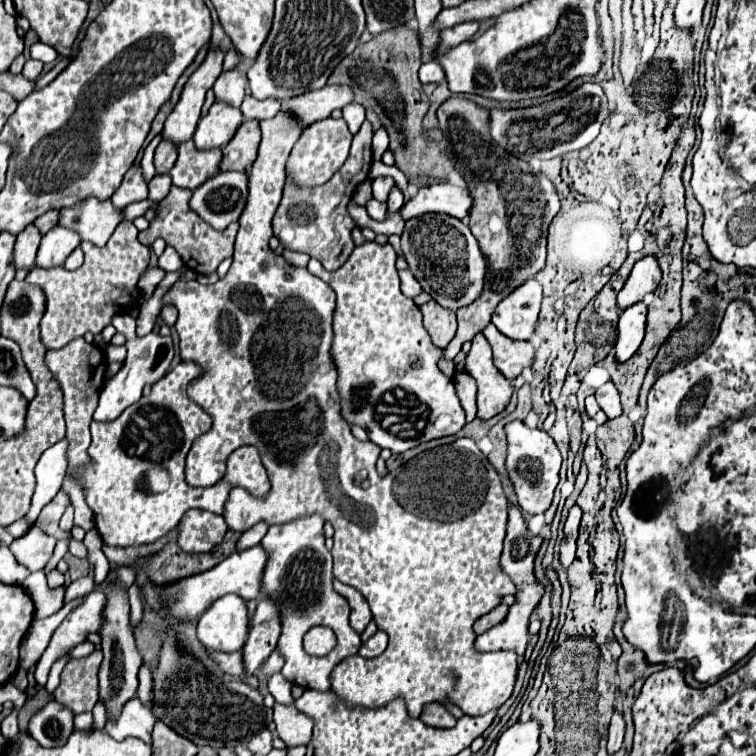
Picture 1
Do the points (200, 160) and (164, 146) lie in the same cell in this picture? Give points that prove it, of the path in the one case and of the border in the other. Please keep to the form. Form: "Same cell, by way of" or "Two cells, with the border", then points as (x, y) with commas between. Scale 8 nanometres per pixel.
Two cells, with the border (170, 174), (170, 170), (173, 168), (173, 165), (175, 165), (175, 163), (177, 162), (178, 146)

